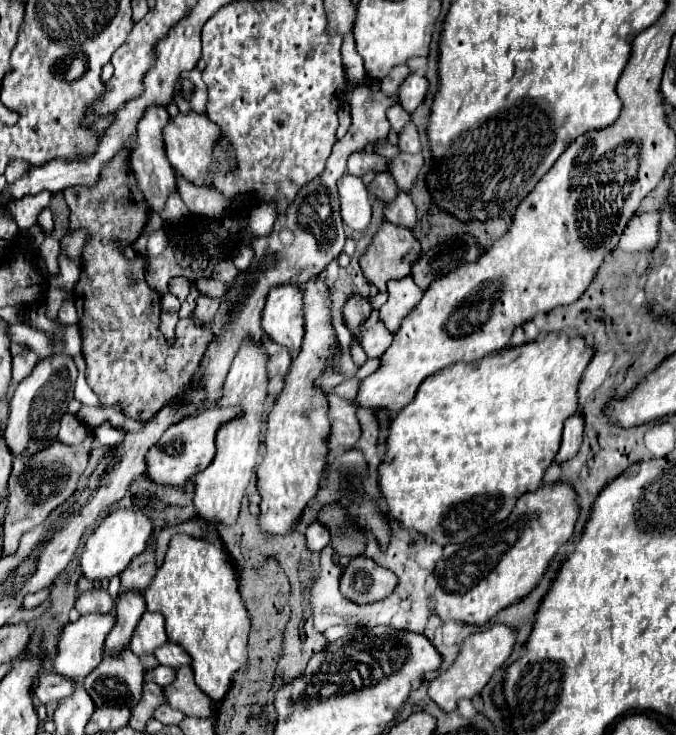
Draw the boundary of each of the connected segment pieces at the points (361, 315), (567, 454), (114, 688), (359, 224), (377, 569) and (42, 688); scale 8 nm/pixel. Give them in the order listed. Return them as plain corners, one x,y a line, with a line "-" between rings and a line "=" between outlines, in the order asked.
360,295
348,297
342,315
344,315
346,327
348,327
356,337
362,333
362,325
364,325
364,321
370,317
370,311
372,311
372,307
370,307
370,301
368,301
368,299
364,299
364,297
360,297
=
580,413
566,419
560,451
556,453
556,459
554,459
556,463
564,463
564,461
572,459
578,453
580,443
582,443
582,431
584,431
584,419
582,419
=
130,649
124,651
120,657
104,657
102,663
84,679
86,691
92,695
96,707
128,707
134,709
136,703
140,703
142,693
144,693
144,675
148,669
156,669
160,663
154,659
154,655
144,655
136,657
=
342,175
338,179
338,193
344,223
354,231
364,231
370,225
372,203
362,179
354,175
=
356,557
342,573
340,591
358,605
386,599
398,587
398,577
368,557
=
44,673
34,689
34,699
44,705
58,703
60,699
66,699
74,693
74,683
74,679
66,679
58,673

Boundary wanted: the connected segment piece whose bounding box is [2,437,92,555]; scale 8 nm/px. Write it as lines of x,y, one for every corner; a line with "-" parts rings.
92,437
84,443
84,447
78,447
78,449
66,447
60,441
56,441
50,449
34,455
32,459
14,459
14,469
8,481
10,497
8,497
4,527
2,527
4,529
4,547
2,547
4,555
14,555
18,551
20,537
26,531
44,523
50,511
54,511
54,507
64,503
74,493
76,483
86,469
90,445
92,445

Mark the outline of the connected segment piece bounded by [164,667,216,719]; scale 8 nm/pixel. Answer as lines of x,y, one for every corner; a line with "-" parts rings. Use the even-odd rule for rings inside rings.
182,667
176,671
176,681
164,687
166,701
172,709
182,711
188,717
212,719
216,715
210,697
196,685
192,667

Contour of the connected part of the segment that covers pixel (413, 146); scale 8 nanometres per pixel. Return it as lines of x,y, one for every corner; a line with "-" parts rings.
408,123
408,127
400,133
400,143
398,143
398,147
400,147
400,151
404,151
404,153
412,153
412,155
422,153
418,129
416,129
414,123

